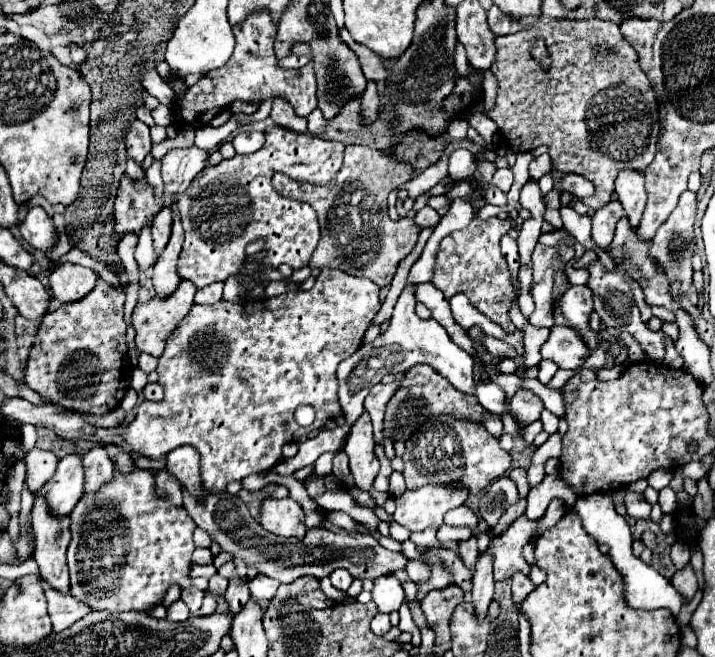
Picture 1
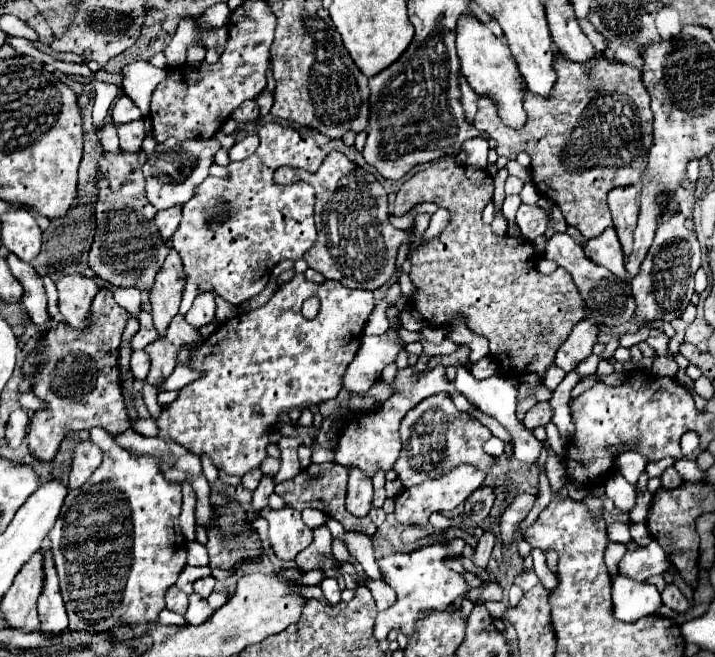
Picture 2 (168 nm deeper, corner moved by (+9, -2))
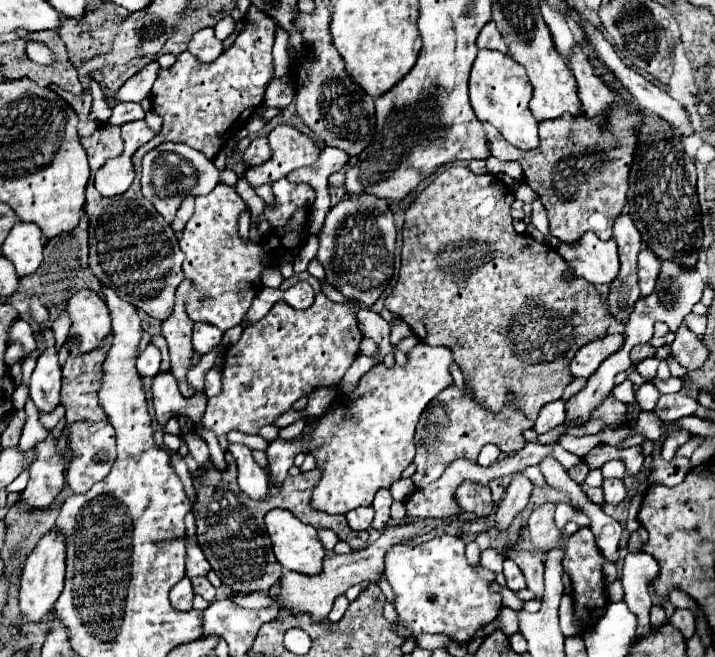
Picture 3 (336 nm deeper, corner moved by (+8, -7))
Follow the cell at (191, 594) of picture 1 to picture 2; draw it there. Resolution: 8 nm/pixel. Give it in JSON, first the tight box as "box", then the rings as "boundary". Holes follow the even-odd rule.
{"box":[186,593,214,625],"boundary":[[[192,593],[190,597],[188,597],[188,601],[190,601],[190,605],[188,605],[188,611],[186,611],[186,621],[190,623],[190,625],[200,625],[200,623],[204,623],[214,611],[208,607],[208,603],[206,603],[206,599],[202,599],[200,595],[196,595],[196,593]]]}

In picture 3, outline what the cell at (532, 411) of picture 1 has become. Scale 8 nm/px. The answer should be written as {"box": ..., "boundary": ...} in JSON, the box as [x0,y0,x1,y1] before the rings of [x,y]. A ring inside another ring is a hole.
{"box":[533,400,565,434],"boundary":[[[555,400],[555,402],[551,402],[551,404],[541,408],[539,418],[537,418],[533,428],[535,428],[537,434],[545,434],[545,432],[553,430],[555,426],[563,424],[563,420],[565,420],[565,402],[563,400]]]}

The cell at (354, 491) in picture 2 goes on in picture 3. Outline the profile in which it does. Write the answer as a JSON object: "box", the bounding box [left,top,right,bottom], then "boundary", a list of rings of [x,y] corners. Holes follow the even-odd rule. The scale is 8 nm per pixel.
{"box":[347,506,373,532],"boundary":[[[371,506],[355,508],[355,510],[347,512],[347,524],[357,532],[367,530],[371,526],[371,520],[373,520],[373,508]]]}

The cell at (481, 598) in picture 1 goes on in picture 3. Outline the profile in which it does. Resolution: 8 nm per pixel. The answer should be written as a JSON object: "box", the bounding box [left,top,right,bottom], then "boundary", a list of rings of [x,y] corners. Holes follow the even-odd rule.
{"box":[495,472,533,530],"boundary":[[[523,472],[513,476],[511,484],[507,486],[505,498],[499,504],[497,514],[495,514],[495,522],[497,522],[499,530],[505,530],[511,524],[511,520],[515,518],[515,514],[521,512],[527,506],[531,490],[533,490],[533,484],[531,484],[531,480]]]}

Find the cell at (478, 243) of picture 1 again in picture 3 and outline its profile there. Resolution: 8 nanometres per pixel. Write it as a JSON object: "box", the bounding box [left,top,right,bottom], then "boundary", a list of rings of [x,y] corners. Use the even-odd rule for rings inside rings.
{"box":[385,166,611,420],"boundary":[[[449,166],[447,170],[443,170],[435,182],[431,182],[421,194],[419,198],[407,208],[405,212],[405,226],[403,226],[403,254],[401,254],[401,270],[399,270],[399,280],[397,286],[393,288],[393,292],[387,296],[385,300],[385,308],[389,312],[393,312],[397,318],[403,318],[413,334],[419,336],[421,342],[429,344],[429,346],[445,346],[453,352],[453,360],[459,364],[465,380],[469,382],[469,386],[473,388],[475,398],[489,410],[499,412],[505,402],[507,396],[513,394],[515,402],[521,406],[521,410],[525,412],[525,416],[529,420],[537,420],[539,410],[549,404],[555,402],[563,396],[563,390],[567,384],[571,384],[571,372],[567,368],[567,364],[571,362],[571,356],[575,356],[575,352],[583,346],[589,344],[591,340],[599,340],[599,336],[607,334],[607,328],[611,324],[611,316],[605,310],[603,304],[603,296],[599,294],[599,290],[589,284],[583,278],[575,278],[571,282],[563,280],[563,272],[567,270],[567,262],[555,252],[555,248],[537,242],[535,238],[531,238],[529,234],[517,234],[511,222],[511,204],[513,204],[515,196],[513,190],[507,188],[507,184],[493,174],[473,174],[467,166]]]}

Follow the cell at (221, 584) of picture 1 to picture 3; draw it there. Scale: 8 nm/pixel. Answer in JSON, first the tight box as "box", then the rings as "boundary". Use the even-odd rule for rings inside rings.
{"box":[191,578,215,602],"boundary":[[[195,578],[191,582],[193,582],[195,594],[201,594],[207,602],[213,602],[215,600],[215,588],[213,588],[213,584],[207,578]]]}

